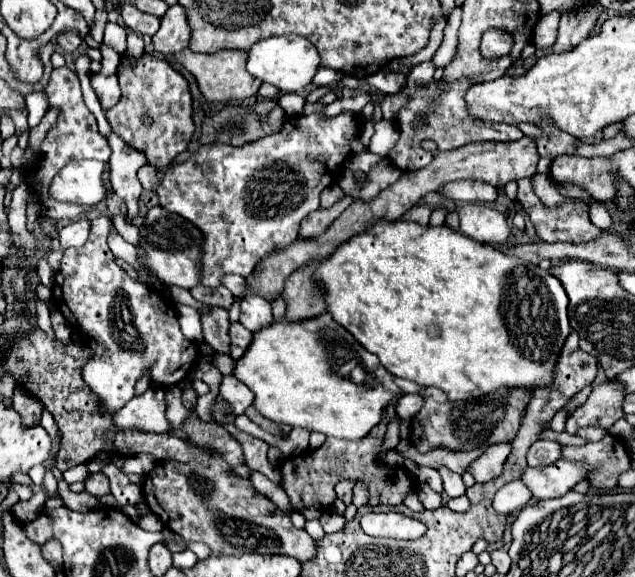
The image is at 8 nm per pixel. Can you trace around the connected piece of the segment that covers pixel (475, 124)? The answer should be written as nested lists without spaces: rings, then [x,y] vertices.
[[[431,79],[427,85],[421,85],[417,91],[413,91],[407,99],[407,103],[399,109],[395,117],[395,127],[401,131],[399,141],[395,147],[387,153],[387,157],[393,161],[395,167],[401,171],[417,171],[433,161],[433,155],[423,151],[419,147],[421,139],[433,139],[439,147],[439,151],[451,151],[457,149],[457,145],[469,145],[473,141],[517,141],[523,137],[523,133],[507,123],[489,123],[481,121],[467,111],[465,93],[473,85],[473,79],[457,79],[453,83],[443,83],[437,79]]]

